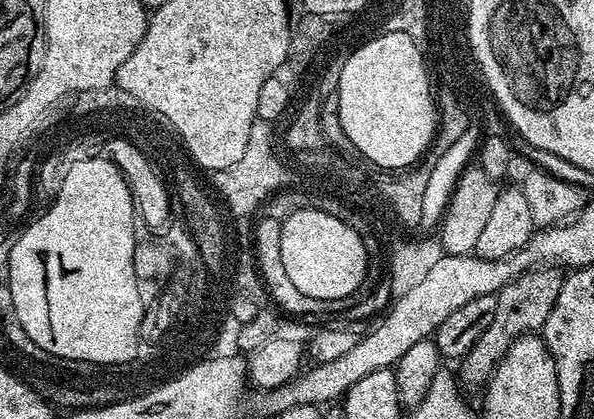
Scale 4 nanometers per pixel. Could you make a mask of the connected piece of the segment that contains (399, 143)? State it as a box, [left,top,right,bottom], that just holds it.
[338,32,433,166]

